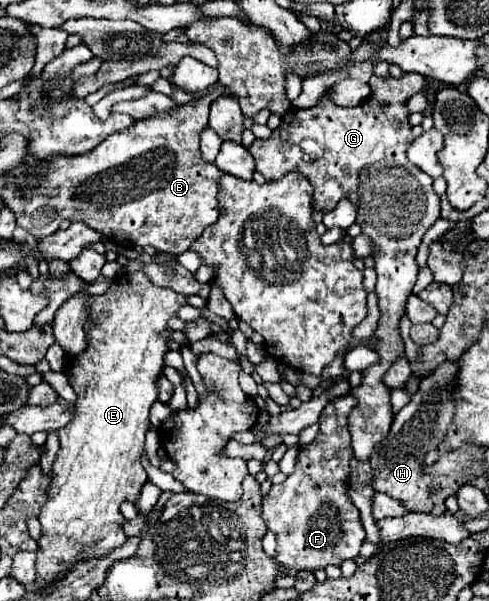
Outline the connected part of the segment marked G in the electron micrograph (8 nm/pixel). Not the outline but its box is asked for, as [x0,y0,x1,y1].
[249,74,439,460]

